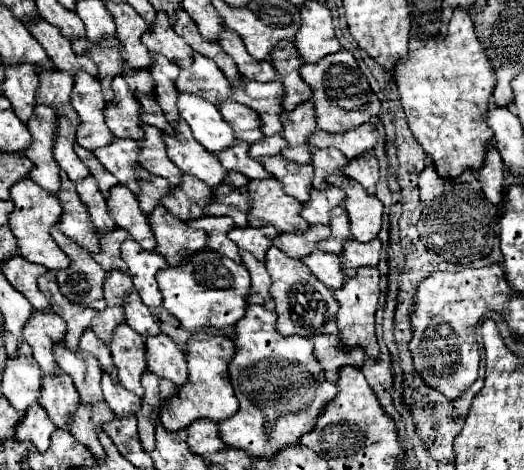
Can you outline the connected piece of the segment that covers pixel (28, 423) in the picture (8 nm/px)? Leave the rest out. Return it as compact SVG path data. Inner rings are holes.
M36 403L36 405L30 405L26 409L22 421L16 427L16 437L18 439L30 439L38 451L46 451L50 445L50 435L54 429L56 429L56 425L52 425L48 413L44 413L40 403Z

